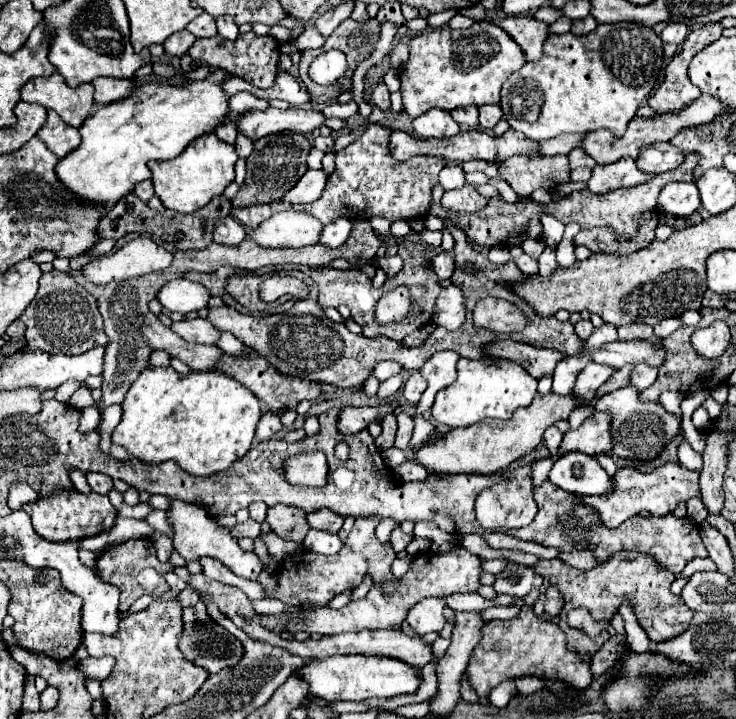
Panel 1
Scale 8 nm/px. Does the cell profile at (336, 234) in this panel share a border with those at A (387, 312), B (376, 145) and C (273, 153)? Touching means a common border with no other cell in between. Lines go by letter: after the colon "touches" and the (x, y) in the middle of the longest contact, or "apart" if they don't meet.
A: apart
B: touches (338, 217)
C: apart

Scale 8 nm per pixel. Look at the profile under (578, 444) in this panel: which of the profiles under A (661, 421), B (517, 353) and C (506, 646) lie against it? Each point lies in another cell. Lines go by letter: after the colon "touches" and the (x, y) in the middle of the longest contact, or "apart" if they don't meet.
A: touches (611, 426)
B: apart
C: apart

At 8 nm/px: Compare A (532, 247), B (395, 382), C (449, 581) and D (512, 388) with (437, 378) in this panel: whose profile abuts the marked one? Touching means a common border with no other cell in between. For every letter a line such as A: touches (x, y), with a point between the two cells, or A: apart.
A: apart
B: apart
C: apart
D: touches (448, 385)

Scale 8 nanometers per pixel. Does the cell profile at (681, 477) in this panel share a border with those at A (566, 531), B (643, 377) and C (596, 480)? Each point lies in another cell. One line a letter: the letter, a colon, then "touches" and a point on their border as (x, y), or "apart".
A: touches (600, 517)
B: apart
C: touches (604, 493)

